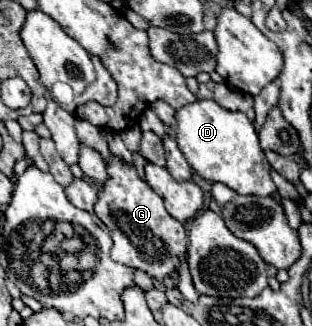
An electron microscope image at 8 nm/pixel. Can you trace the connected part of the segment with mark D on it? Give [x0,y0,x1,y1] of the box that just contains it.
[174,99,276,197]

